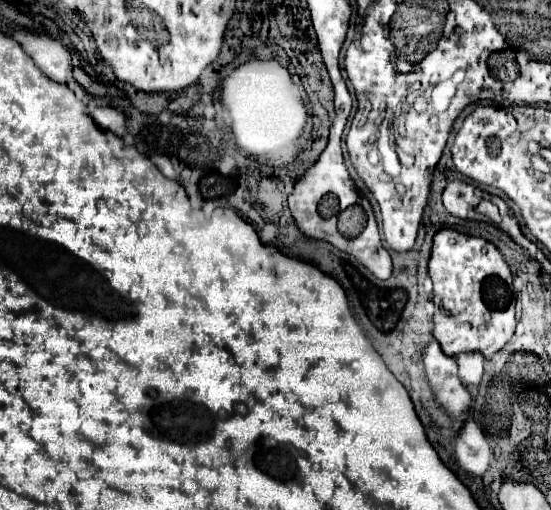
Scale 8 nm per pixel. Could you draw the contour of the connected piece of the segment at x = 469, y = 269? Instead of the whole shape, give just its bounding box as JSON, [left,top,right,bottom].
[428,229,516,359]

